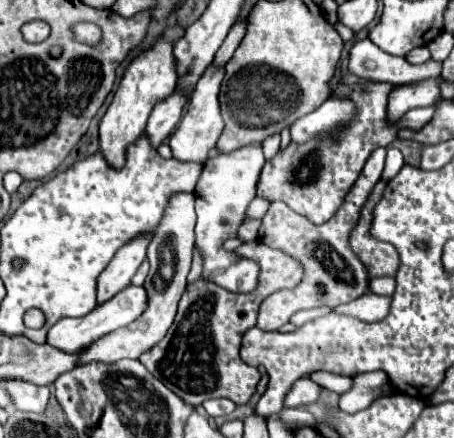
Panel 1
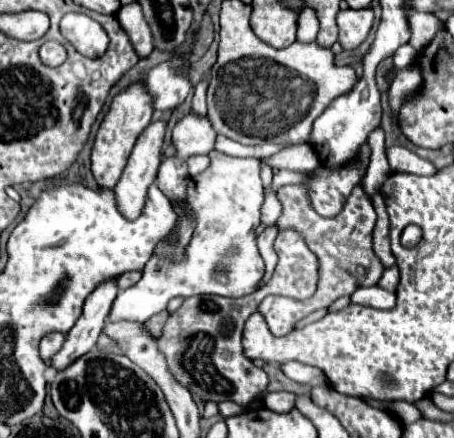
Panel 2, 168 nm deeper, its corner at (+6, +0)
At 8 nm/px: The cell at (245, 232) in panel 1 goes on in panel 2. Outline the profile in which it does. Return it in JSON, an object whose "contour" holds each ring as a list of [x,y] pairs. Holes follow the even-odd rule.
{"contour":[[[262,163],[262,183],[264,183],[264,205],[262,205],[262,223],[274,225],[282,213],[282,203],[272,191],[272,169]]]}

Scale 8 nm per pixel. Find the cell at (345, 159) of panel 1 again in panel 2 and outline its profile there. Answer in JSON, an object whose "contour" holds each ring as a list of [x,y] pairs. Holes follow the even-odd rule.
{"contour":[[[364,145],[360,157],[352,165],[334,171],[318,167],[314,171],[314,177],[306,181],[306,187],[310,191],[310,201],[314,203],[314,209],[322,217],[334,217],[338,215],[338,211],[342,211],[348,195],[360,183],[362,171],[366,171],[368,157],[370,157],[370,147]]]}

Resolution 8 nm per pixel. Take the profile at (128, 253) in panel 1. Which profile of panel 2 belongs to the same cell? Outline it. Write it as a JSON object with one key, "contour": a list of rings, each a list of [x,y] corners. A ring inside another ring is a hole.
{"contour":[[[110,279],[106,283],[100,283],[90,299],[86,299],[84,303],[84,313],[78,319],[78,323],[70,329],[70,335],[66,335],[66,341],[60,349],[58,355],[54,355],[54,367],[56,369],[66,369],[74,359],[78,359],[78,355],[84,355],[86,351],[90,351],[98,337],[100,331],[106,323],[106,317],[110,313],[112,301],[116,299],[116,279]]]}

